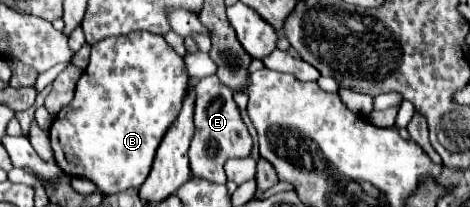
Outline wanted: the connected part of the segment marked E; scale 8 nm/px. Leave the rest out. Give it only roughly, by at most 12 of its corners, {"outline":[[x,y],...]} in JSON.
{"outline":[[196,83],[192,175],[226,183],[224,163],[252,139],[232,91]]}

